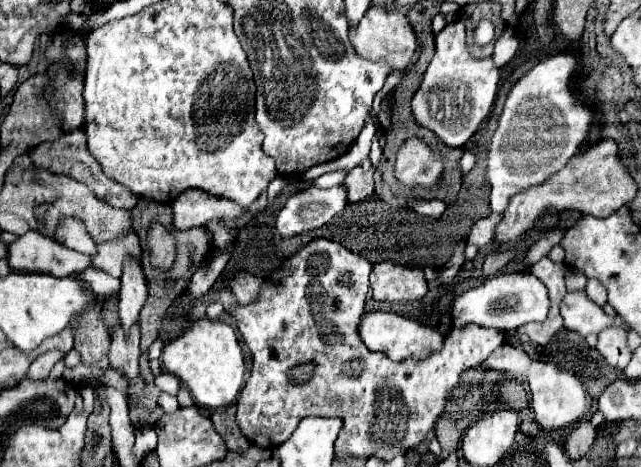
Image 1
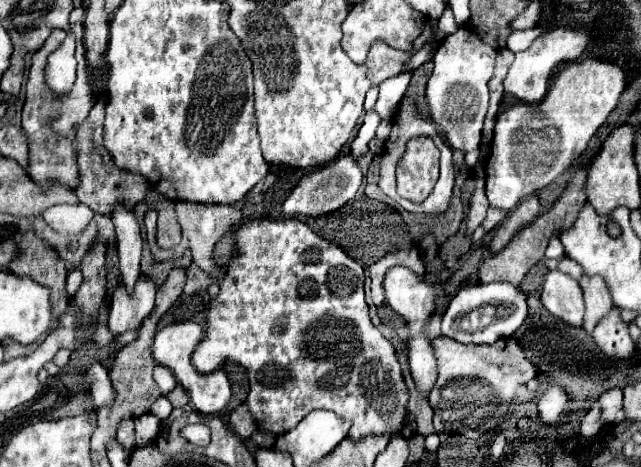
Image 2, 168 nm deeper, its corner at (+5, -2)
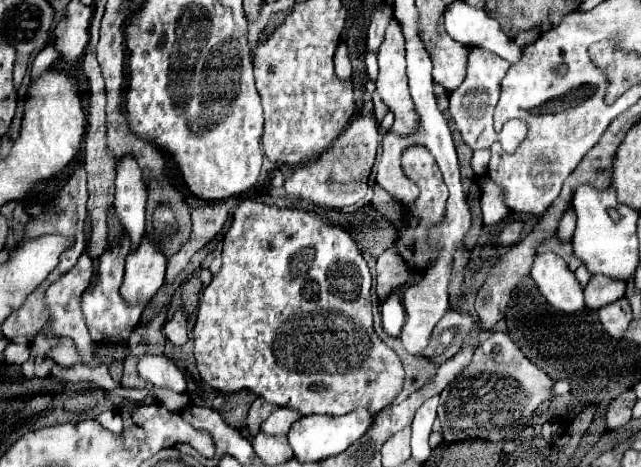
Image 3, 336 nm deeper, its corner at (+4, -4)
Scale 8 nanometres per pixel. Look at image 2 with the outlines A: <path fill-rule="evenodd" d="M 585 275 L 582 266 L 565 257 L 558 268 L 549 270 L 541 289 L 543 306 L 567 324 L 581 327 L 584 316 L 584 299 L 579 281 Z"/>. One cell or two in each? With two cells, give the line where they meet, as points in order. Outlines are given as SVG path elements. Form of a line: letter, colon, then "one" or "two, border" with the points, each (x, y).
A: two, border (557, 269), (560, 268), (578, 281)

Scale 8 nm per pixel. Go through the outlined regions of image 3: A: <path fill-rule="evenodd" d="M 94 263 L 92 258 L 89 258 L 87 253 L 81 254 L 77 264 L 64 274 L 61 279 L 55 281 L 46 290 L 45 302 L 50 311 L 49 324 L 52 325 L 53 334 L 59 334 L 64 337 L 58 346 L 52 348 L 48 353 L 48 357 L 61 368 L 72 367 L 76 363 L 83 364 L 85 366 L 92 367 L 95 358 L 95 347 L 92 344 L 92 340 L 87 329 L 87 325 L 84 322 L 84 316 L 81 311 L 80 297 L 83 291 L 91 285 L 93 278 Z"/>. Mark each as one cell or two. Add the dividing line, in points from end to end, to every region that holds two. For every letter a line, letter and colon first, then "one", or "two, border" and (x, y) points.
A: two, border (64, 337), (68, 337), (74, 343), (75, 353), (80, 362)

